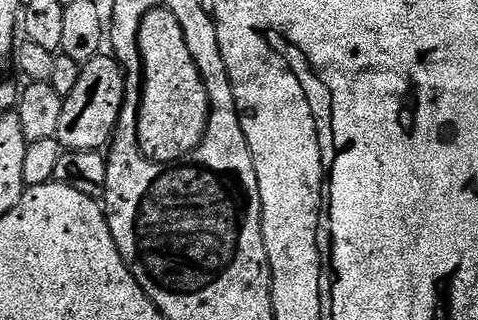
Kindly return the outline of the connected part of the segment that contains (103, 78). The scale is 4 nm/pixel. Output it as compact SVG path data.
M103 52L92 60L82 63L80 80L76 80L76 88L62 103L60 112L60 128L57 140L66 150L105 151L109 147L116 128L116 120L120 120L120 108L127 105L126 74L117 57Z

